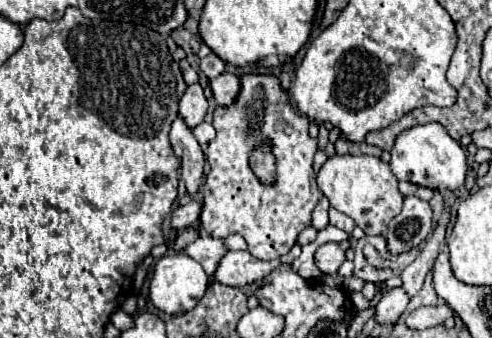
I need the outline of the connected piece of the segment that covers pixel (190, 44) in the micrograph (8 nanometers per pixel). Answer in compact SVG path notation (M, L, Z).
M184 27L172 31L170 37L172 37L172 39L174 39L174 41L176 41L188 55L196 55L198 49L200 49L200 41L198 41L190 31L186 31Z

